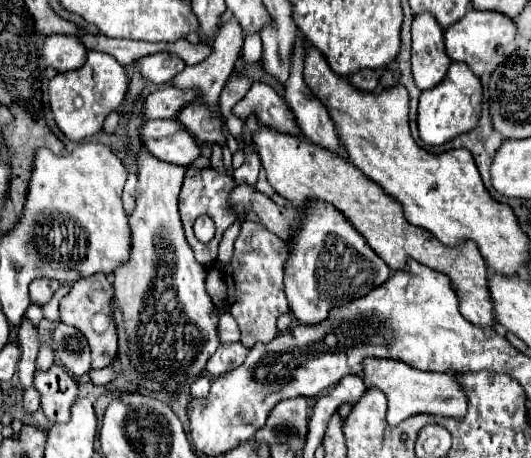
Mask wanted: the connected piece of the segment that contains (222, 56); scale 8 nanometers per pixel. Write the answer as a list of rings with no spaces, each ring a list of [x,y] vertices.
[[[230,19],[222,25],[222,29],[218,31],[216,35],[216,41],[214,41],[214,51],[212,55],[198,63],[198,65],[192,65],[192,67],[186,67],[180,75],[174,77],[174,85],[180,87],[180,89],[188,89],[188,87],[194,87],[198,89],[198,101],[210,105],[212,113],[216,113],[218,109],[218,99],[220,99],[220,91],[228,79],[228,75],[232,73],[234,65],[236,65],[236,59],[240,57],[240,51],[242,51],[242,43],[244,43],[244,35],[242,35],[242,27],[238,27],[238,21],[236,19]]]

